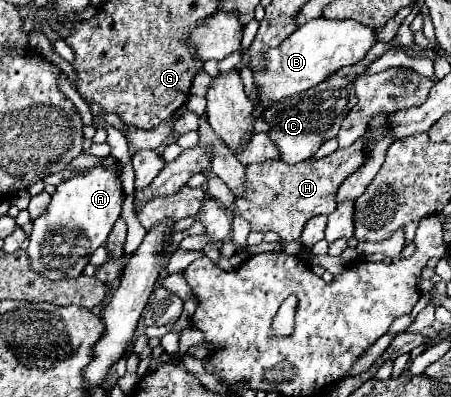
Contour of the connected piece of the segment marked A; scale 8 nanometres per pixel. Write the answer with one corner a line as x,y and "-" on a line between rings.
99,164
87,168
85,174
63,180
55,188
47,210
33,220
27,248
31,268
49,280
61,280
65,276
77,278
87,266
89,256
107,242
107,236
121,214
121,206
123,186
119,180
119,170
113,166

